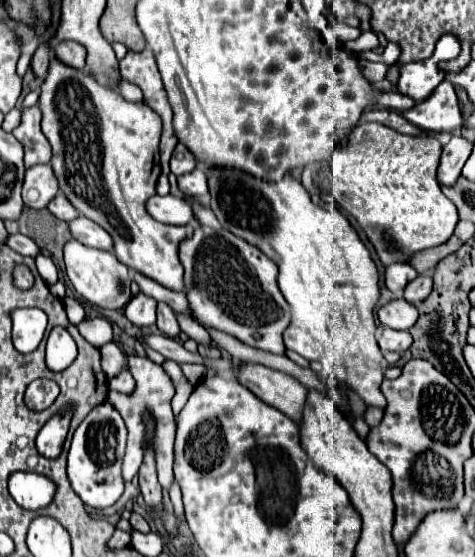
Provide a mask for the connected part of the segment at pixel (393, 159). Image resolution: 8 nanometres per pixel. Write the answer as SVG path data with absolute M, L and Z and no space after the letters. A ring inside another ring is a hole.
M360 123L352 131L350 141L344 147L336 147L332 159L328 161L326 177L329 178L323 183L329 185L328 191L338 206L352 215L364 229L384 265L406 261L414 251L442 245L452 237L458 223L458 211L450 199L444 197L438 185L440 155L442 145L436 137L412 137L402 135L382 123Z

